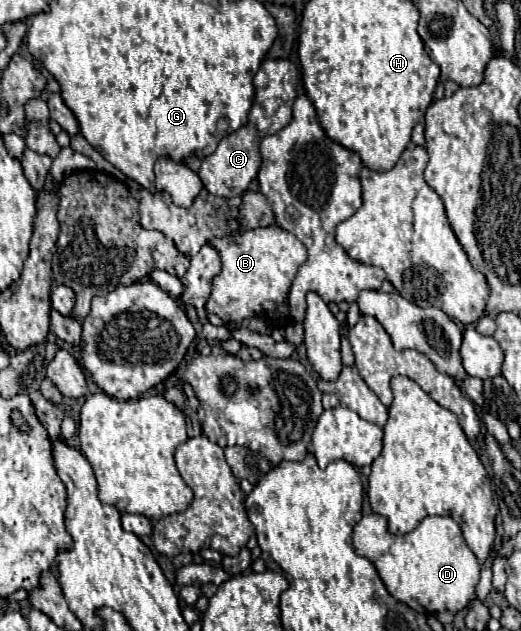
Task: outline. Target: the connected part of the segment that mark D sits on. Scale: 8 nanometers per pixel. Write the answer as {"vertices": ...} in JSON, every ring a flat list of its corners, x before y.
{"vertices":[[369,514,355,526,353,546,357,554,375,564,387,592,415,612,437,614,449,610,451,614,457,614,477,598,475,586,481,570,479,560,465,544,457,522,449,516,427,516,407,534,389,534,387,520]]}

